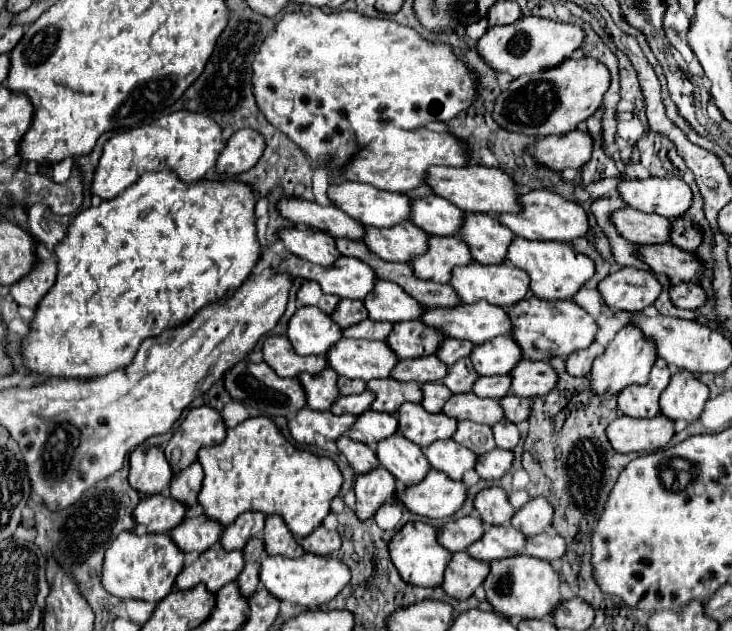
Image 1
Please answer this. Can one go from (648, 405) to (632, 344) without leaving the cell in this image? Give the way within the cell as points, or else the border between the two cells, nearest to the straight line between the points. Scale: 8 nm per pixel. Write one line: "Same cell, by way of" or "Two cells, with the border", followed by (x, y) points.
Two cells, with the border (617, 396), (626, 387), (629, 387), (630, 385), (645, 385), (646, 383), (648, 383), (650, 371), (652, 370), (652, 367), (655, 366)

